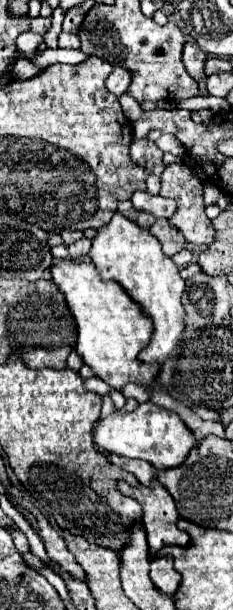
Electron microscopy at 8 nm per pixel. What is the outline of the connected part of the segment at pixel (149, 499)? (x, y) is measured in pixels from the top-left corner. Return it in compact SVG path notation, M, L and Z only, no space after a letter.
M152 478L150 486L144 486L144 484L130 486L124 480L120 480L118 490L124 496L136 498L144 508L142 526L148 536L150 554L156 554L168 544L176 544L176 546L188 544L188 534L178 530L176 526L176 520L178 520L176 504L168 494L168 490L156 478Z

